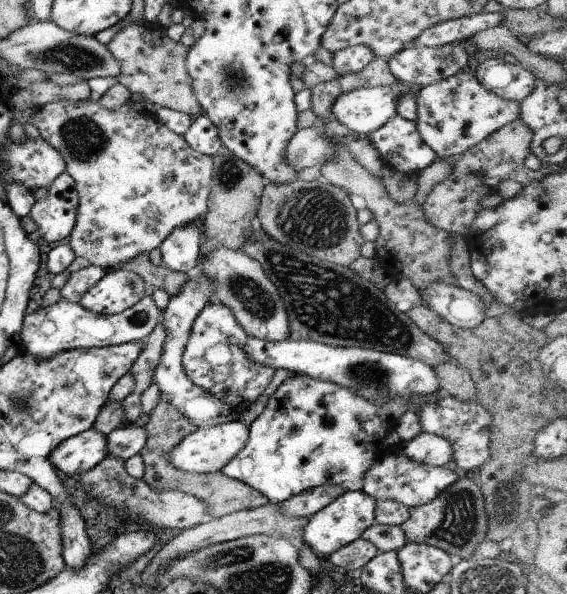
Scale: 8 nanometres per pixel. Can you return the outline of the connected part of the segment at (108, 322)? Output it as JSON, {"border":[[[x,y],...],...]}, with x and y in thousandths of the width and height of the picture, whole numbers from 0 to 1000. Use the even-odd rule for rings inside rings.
{"border":[[[263,493],[205,530],[173,530],[148,520],[139,510],[108,502],[90,515],[65,519],[56,529],[41,534],[35,556],[37,588],[67,604],[85,604],[118,588],[192,584],[256,572],[287,532],[287,519],[270,510]]]}

